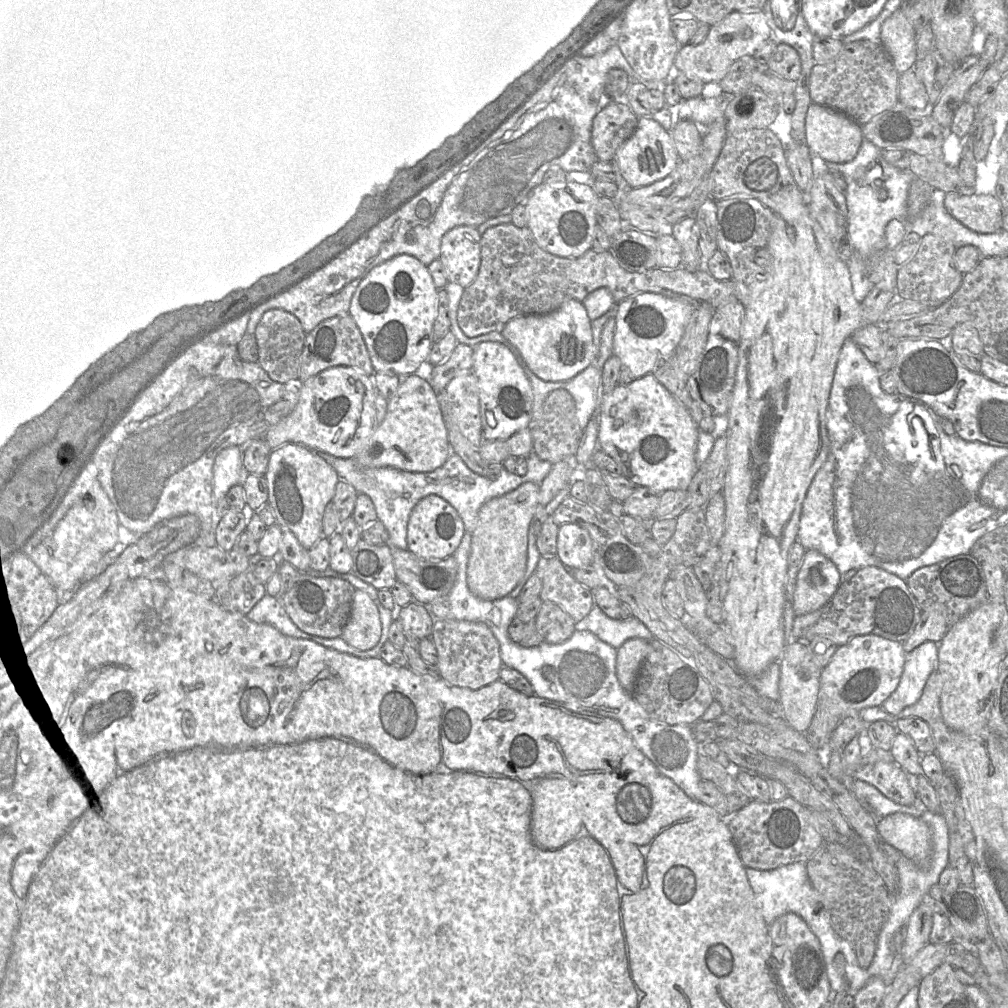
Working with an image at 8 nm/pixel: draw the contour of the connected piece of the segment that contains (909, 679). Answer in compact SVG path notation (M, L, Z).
M926 641L905 654L903 673L896 689L883 702L883 709L898 715L921 697L930 674L937 670L938 644Z

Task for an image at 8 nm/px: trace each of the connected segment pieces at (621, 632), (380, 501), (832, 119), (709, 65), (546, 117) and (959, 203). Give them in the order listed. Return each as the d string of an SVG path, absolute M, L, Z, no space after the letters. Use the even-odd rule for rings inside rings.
M596 604L584 619L576 623L576 630L588 630L616 649L632 638L653 638L650 630L639 619L611 619Z
M533 451L527 456L528 471L521 476L502 469L497 478L481 476L467 467L456 453L450 454L440 468L432 472L407 472L396 468L365 468L356 458L340 458L327 453L318 453L337 472L341 480L350 483L358 493L368 495L377 513L377 519L383 522L389 538L387 544L400 549L407 549L407 527L414 506L424 497L435 494L449 502L463 520L465 531L472 533L477 525L480 508L488 500L513 491L525 482L534 482L540 486L549 474L552 463L543 460Z
M812 103L807 111L805 143L812 155L826 162L847 163L857 155L863 141L861 125L849 116L828 107Z
M762 10L732 12L720 23L710 26L708 36L701 44L680 46L673 66L681 74L695 78L703 84L719 82L735 60L746 55L753 56L770 39L771 30Z
M618 44L594 56L575 56L464 162L424 188L324 267L252 310L247 333L254 334L263 315L272 309L284 309L293 313L300 320L306 334L310 333L322 321L349 314L353 295L374 267L400 254L411 255L428 266L440 258L442 238L449 230L461 225L477 228L492 218L511 214L530 191L543 181L544 174L550 167L558 165L567 172L590 171L598 161L592 143L592 122L595 115L611 101L606 95L606 77L613 68L624 70L631 86L633 68Z
M947 193L946 210L973 232L989 234L1002 226L1002 207L995 195L974 193Z

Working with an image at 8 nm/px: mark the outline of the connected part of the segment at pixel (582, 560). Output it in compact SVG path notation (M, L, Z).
M575 523L560 525L556 557L564 566L575 569L593 564L592 541L588 531Z

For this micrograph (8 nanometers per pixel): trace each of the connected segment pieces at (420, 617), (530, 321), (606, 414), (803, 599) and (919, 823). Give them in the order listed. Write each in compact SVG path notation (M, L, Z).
M411 602L397 608L394 619L401 623L406 637L415 637L421 640L430 638L435 617L426 605Z
M569 299L549 313L515 317L501 333L539 378L555 382L569 380L594 363L596 353L591 322L583 303Z
M653 373L604 393L600 416L598 446L621 465L625 477L658 493L688 489L699 468L695 454L700 430Z
M807 550L792 597L795 616L821 610L841 582L841 575L831 560L816 550Z
M896 812L877 818L877 831L882 841L920 867L927 865L932 841L929 827L920 818Z

